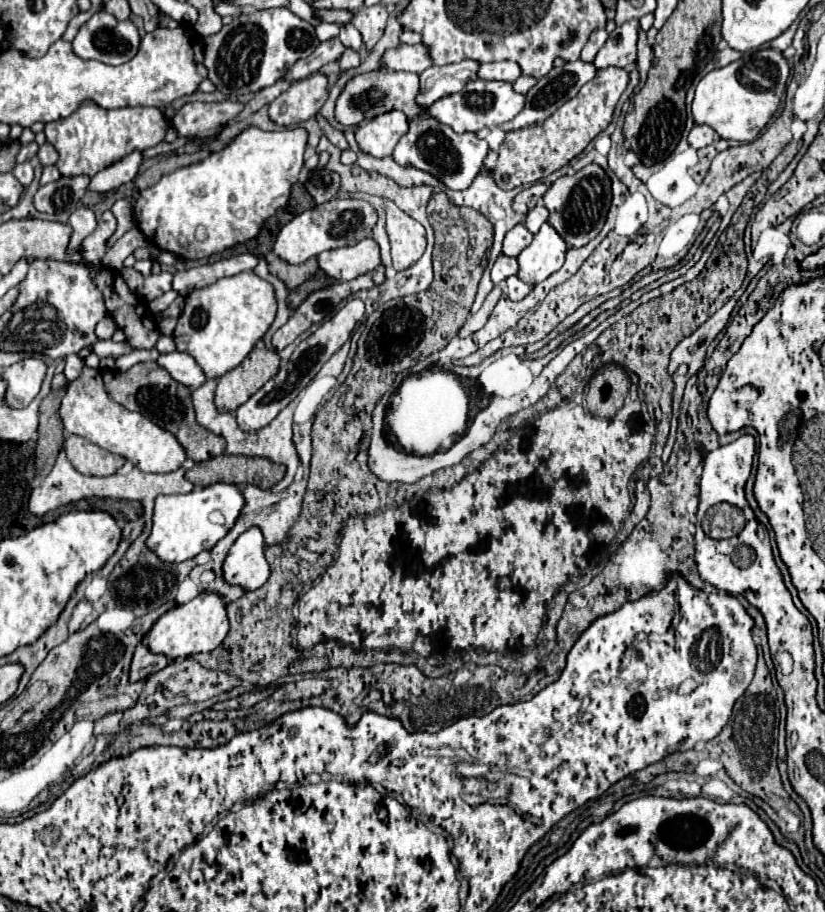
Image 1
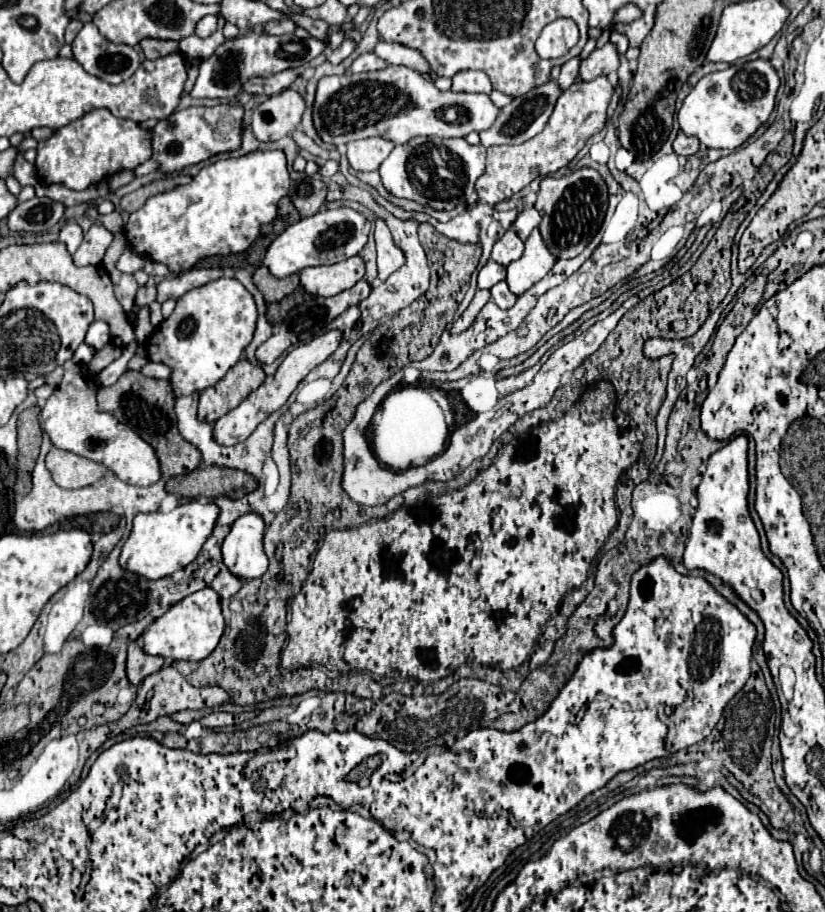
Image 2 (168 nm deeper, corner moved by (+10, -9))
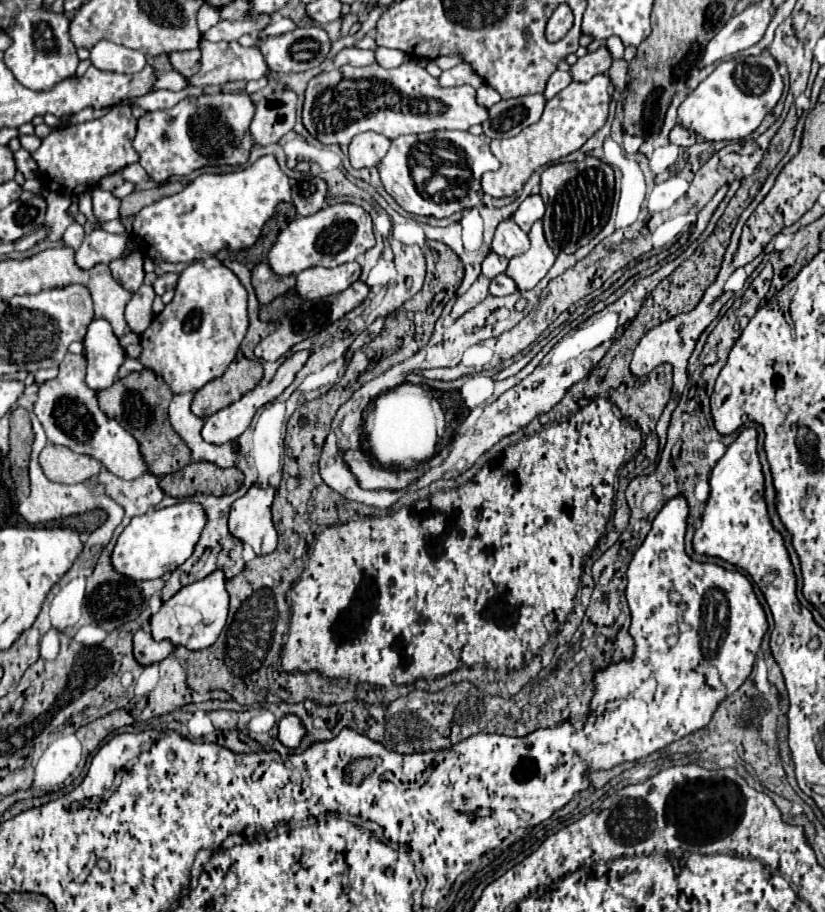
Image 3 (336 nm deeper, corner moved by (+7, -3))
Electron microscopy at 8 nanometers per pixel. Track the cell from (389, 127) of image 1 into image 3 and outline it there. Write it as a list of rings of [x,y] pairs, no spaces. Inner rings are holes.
[[[362,132],[350,142],[350,164],[354,168],[376,166],[388,152],[390,140],[376,132]]]

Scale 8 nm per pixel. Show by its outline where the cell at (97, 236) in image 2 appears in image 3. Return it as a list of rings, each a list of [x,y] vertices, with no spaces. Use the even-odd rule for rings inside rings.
[[[96,228],[88,234],[76,252],[76,264],[82,270],[90,270],[96,264],[110,264],[112,260],[120,258],[126,250],[128,238],[124,234],[110,234],[102,228]]]

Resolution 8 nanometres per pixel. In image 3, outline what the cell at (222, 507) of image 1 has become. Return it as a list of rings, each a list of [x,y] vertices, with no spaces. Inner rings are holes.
[[[180,502],[138,516],[118,536],[118,542],[110,556],[112,568],[118,574],[128,576],[132,580],[162,578],[164,574],[182,566],[192,556],[204,524],[206,524],[206,514],[202,512],[202,506],[194,502]]]

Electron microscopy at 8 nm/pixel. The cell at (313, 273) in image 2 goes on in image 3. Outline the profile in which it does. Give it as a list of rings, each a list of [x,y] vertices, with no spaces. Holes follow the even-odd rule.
[[[348,262],[338,268],[308,268],[296,276],[296,292],[304,300],[318,300],[346,290],[360,278],[360,264]]]

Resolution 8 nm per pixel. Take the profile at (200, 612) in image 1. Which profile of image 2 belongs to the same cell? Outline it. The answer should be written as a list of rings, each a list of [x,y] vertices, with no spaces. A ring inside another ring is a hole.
[[[203,588],[181,602],[173,604],[169,612],[159,616],[143,632],[143,652],[153,656],[163,656],[167,660],[191,660],[199,662],[207,658],[219,644],[223,636],[223,616],[219,606],[219,596],[213,588]]]

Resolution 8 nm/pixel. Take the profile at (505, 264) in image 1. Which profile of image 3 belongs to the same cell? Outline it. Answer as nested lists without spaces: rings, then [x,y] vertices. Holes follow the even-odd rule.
[[[490,252],[484,262],[482,262],[482,274],[488,278],[496,278],[498,274],[502,274],[508,266],[508,260],[504,256],[498,256],[496,252]]]

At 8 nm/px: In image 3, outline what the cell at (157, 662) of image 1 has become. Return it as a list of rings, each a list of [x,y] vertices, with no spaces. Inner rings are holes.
[[[138,630],[134,634],[134,658],[142,664],[142,666],[150,666],[154,662],[164,660],[166,656],[170,656],[174,650],[174,646],[170,644],[170,640],[162,640],[156,642],[152,638],[150,632],[146,630]]]

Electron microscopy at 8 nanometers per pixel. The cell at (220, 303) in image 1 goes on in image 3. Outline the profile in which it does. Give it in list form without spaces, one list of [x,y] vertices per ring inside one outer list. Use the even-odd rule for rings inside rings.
[[[194,262],[178,276],[176,294],[140,336],[140,362],[158,372],[174,394],[196,392],[222,376],[246,336],[246,290],[226,266],[206,268]]]

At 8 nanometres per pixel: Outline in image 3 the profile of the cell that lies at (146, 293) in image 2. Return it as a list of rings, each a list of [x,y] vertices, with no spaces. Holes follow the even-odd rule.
[[[142,284],[138,288],[138,292],[134,292],[132,300],[128,302],[126,306],[126,322],[130,326],[130,330],[134,334],[142,334],[152,318],[154,318],[154,312],[152,312],[152,302],[154,302],[154,288],[152,286],[146,286]]]

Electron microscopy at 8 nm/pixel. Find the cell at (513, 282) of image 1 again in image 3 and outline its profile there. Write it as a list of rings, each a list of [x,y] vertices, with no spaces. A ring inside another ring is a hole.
[[[500,274],[490,282],[490,294],[492,296],[508,296],[512,292],[516,292],[516,284],[506,274]]]

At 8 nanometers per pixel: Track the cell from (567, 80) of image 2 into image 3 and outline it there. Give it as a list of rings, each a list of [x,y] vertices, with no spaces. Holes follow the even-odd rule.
[[[556,70],[550,78],[548,78],[548,84],[546,84],[546,90],[544,90],[544,100],[552,100],[560,90],[564,90],[568,84],[572,82],[570,74],[568,72],[562,72],[562,70]]]

